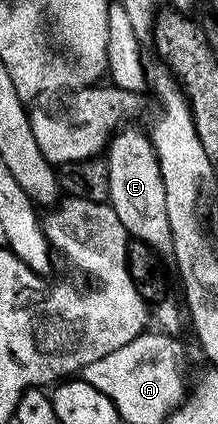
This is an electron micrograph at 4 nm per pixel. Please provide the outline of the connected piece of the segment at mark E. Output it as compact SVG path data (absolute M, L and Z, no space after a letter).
M131 127L116 131L105 149L109 203L117 218L121 218L121 226L125 226L128 237L145 242L160 257L167 258L172 255L169 210L165 210L165 182L155 156L155 145L150 135Z

